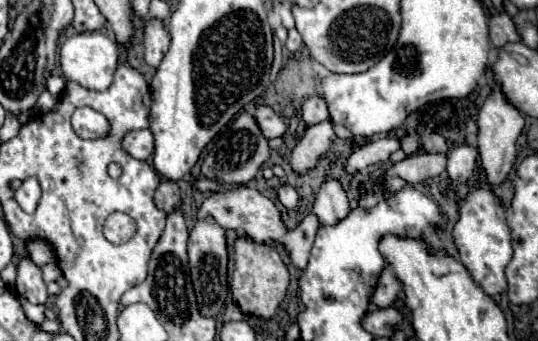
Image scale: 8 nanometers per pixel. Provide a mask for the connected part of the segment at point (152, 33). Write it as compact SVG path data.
M150 21L144 33L144 59L150 67L158 69L164 53L170 47L170 35L166 33L162 21Z

